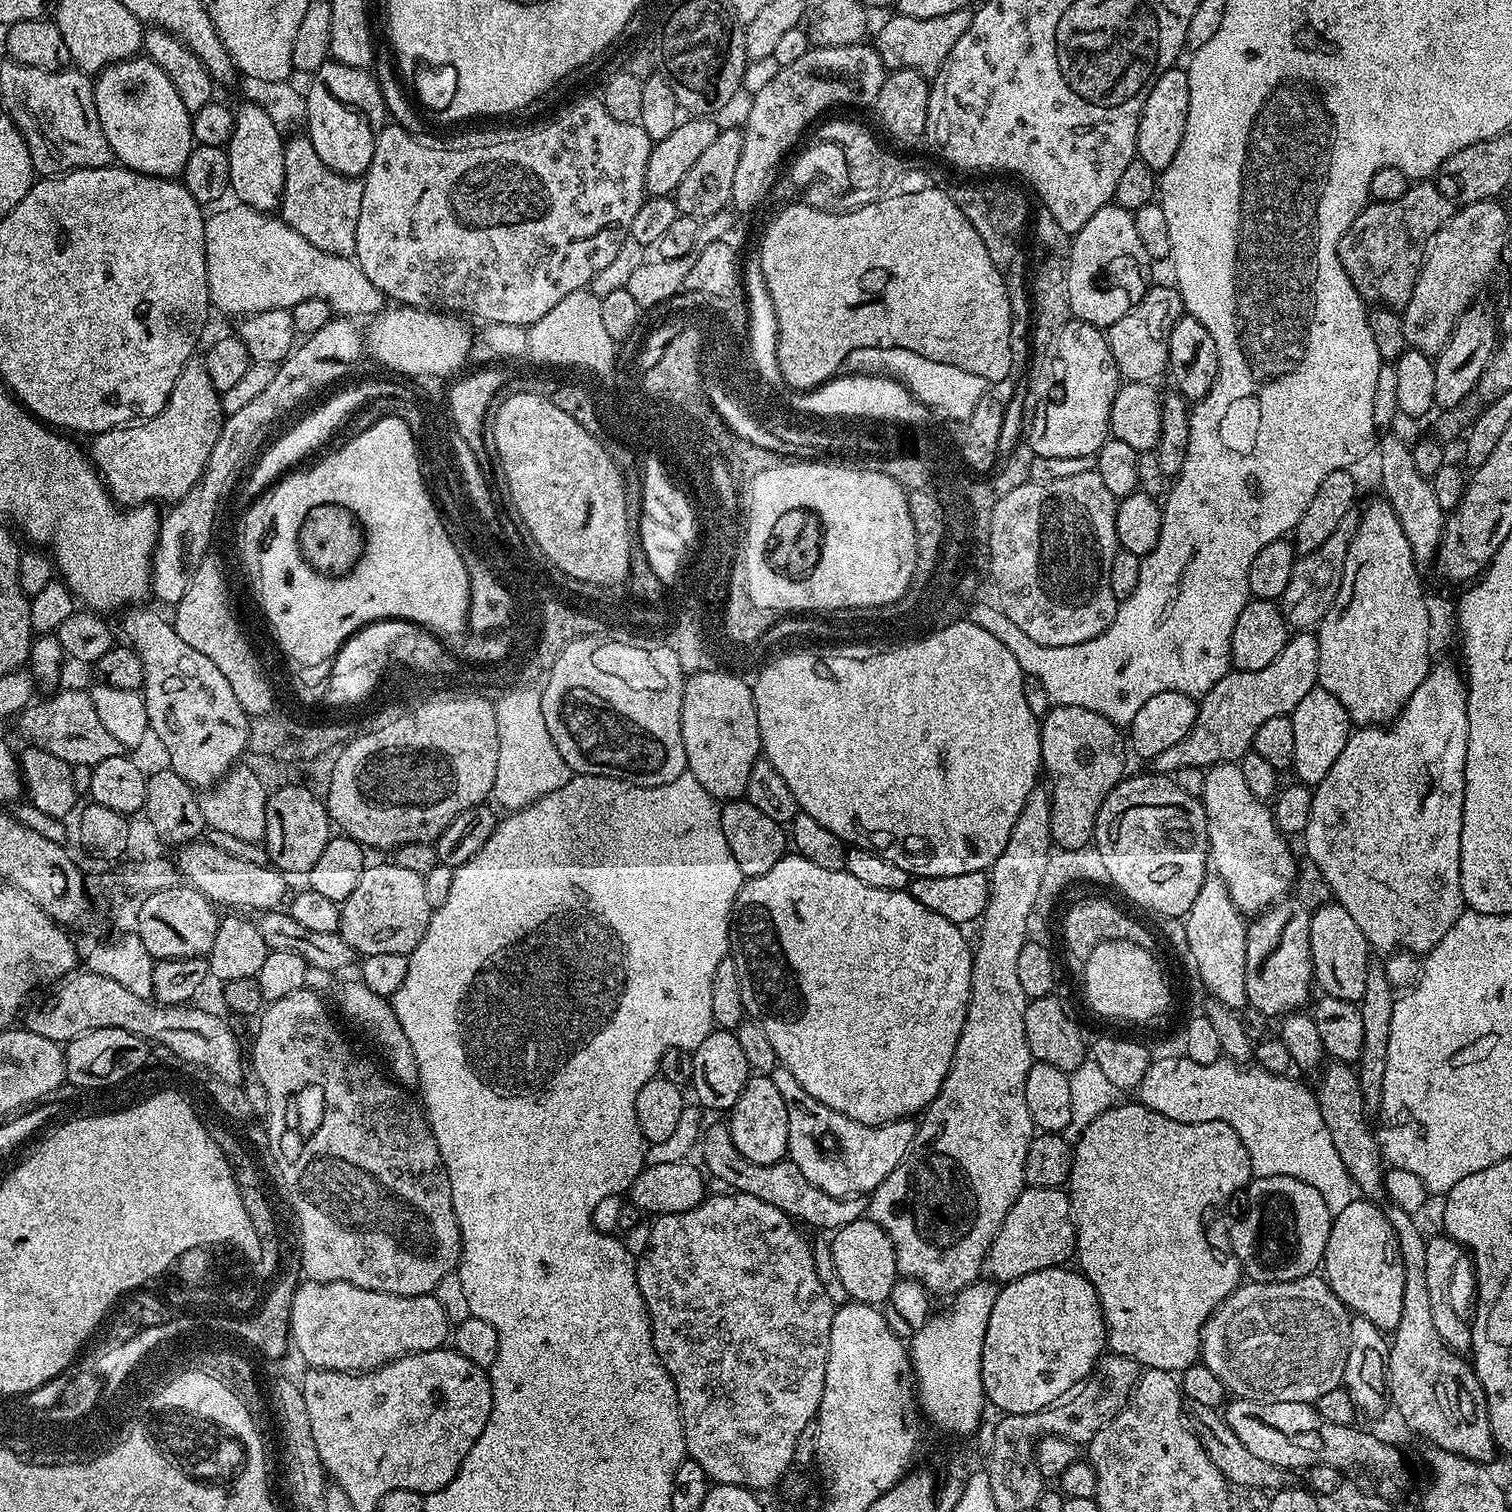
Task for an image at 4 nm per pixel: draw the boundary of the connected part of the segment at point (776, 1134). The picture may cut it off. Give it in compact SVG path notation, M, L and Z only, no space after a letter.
M749 1075L742 1094L738 1094L738 1102L734 1102L727 1113L726 1123L734 1138L734 1146L738 1146L738 1154L750 1158L750 1162L773 1164L787 1157L790 1122L786 1102L782 1102L782 1094L778 1094L778 1086L774 1086L771 1075Z

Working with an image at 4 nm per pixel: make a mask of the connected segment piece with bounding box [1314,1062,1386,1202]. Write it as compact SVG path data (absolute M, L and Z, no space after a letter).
M1328 1062L1323 1065L1320 1074L1320 1081L1314 1084L1314 1095L1322 1110L1322 1122L1326 1122L1326 1130L1330 1130L1334 1150L1338 1150L1340 1155L1340 1168L1348 1171L1349 1178L1360 1187L1359 1195L1363 1199L1383 1201L1386 1161L1382 1155L1381 1141L1374 1128L1372 1132L1372 1124L1368 1121L1371 1120L1370 1113L1364 1105L1356 1069L1348 1062Z

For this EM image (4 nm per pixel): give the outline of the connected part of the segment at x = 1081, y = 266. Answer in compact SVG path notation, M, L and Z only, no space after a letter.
M1115 202L1102 206L1102 210L1072 236L1068 289L1073 317L1101 330L1108 329L1118 318L1130 314L1132 307L1148 293L1148 267L1153 264L1138 239L1132 212L1119 208Z

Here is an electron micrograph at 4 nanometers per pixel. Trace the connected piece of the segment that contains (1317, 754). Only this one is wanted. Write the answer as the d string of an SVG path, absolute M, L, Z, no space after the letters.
M1314 687L1302 702L1290 714L1294 726L1294 762L1292 768L1296 772L1295 779L1299 783L1315 786L1330 774L1330 766L1338 762L1338 754L1346 747L1348 737L1354 731L1351 718L1346 714L1346 706L1334 698L1334 694L1325 688Z

